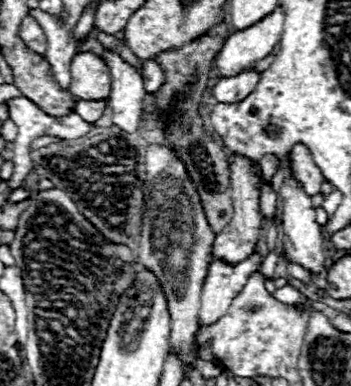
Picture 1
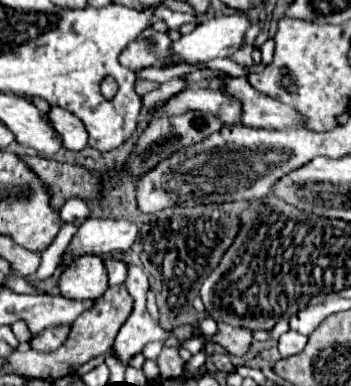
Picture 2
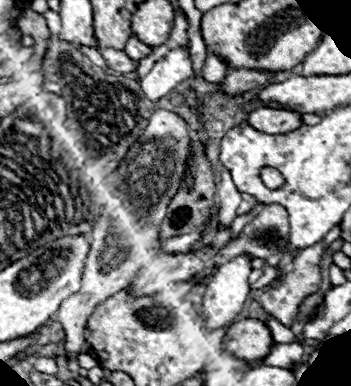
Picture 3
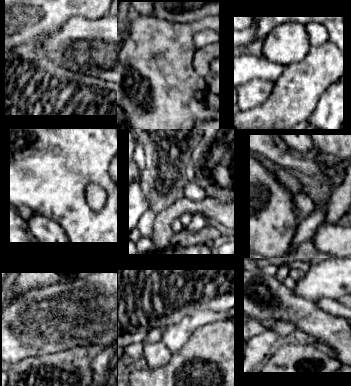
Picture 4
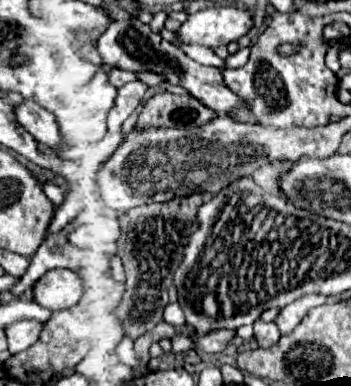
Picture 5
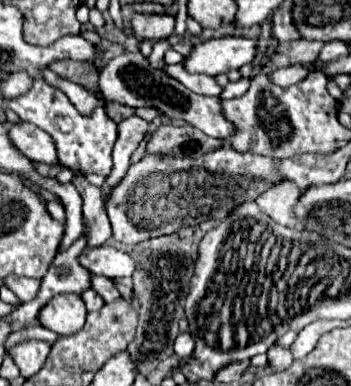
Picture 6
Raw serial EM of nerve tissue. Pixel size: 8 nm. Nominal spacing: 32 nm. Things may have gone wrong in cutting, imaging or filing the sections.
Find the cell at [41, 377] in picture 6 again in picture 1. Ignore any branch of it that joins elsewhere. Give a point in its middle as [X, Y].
[31, 75]

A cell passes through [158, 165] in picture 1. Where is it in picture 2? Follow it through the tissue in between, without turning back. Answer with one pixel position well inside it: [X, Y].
[241, 164]

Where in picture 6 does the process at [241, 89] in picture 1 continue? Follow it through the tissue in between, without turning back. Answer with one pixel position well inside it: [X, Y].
[38, 146]

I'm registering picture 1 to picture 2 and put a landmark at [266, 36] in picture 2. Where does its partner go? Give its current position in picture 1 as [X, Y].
[298, 294]

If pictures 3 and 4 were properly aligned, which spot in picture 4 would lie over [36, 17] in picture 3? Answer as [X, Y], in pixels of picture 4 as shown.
[155, 235]

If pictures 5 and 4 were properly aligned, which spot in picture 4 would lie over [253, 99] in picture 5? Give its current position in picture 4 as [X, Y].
[121, 107]

